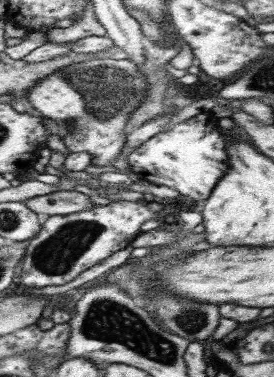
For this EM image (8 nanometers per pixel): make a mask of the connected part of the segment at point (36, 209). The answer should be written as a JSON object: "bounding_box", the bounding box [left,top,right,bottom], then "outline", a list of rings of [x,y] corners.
{"bounding_box":[23,191,91,216],"outline":[[[55,191],[41,196],[34,196],[23,202],[34,214],[46,214],[48,216],[66,216],[80,211],[91,209],[88,196],[74,191]]]}

